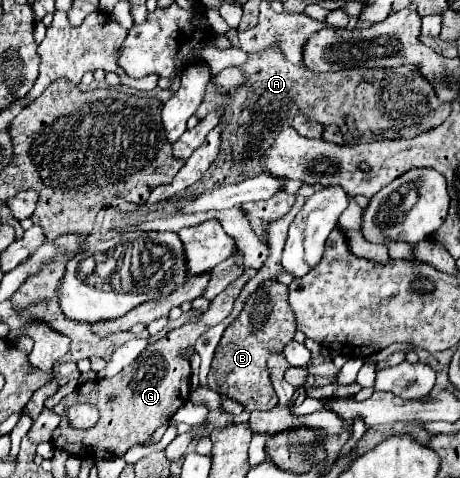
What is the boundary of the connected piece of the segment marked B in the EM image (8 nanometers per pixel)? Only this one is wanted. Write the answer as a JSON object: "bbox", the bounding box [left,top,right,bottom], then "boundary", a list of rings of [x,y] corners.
{"bbox":[208,277,296,411],"boundary":[[[276,277],[266,279],[254,293],[248,295],[238,319],[226,327],[208,373],[208,387],[238,401],[246,407],[246,411],[272,409],[278,403],[278,397],[270,381],[268,357],[272,353],[282,353],[292,341],[294,331],[296,327],[292,309],[288,305],[288,287]]]}

